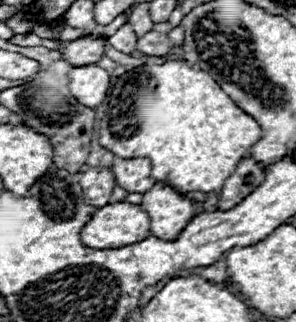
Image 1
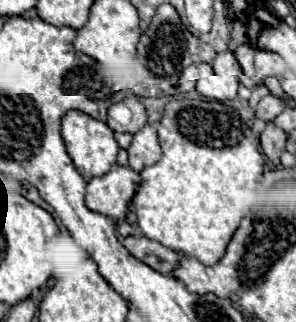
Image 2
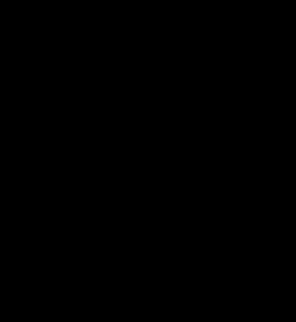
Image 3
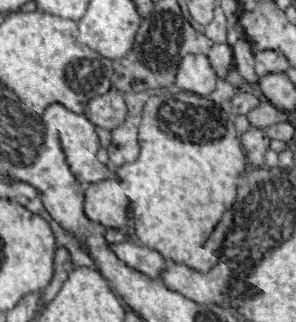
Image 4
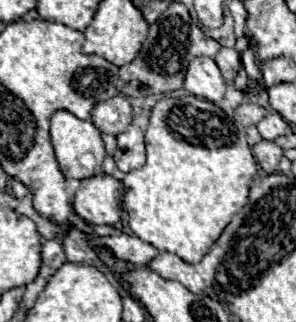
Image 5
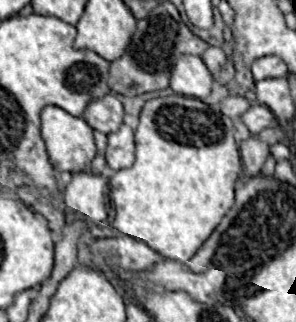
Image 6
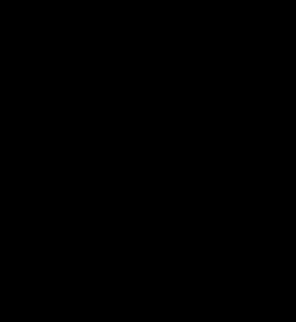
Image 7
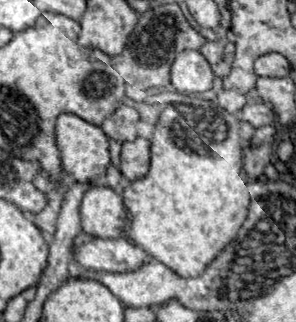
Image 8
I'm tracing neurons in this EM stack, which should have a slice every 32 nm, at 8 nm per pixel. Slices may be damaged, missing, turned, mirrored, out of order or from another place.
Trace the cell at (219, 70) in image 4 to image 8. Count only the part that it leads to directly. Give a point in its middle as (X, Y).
(214, 52)

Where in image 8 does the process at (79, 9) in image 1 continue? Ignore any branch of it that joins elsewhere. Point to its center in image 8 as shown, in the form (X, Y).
(272, 65)

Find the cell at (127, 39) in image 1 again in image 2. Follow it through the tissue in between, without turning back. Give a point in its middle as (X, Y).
(269, 109)

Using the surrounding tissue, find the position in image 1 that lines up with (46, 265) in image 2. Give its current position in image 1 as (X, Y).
(222, 298)

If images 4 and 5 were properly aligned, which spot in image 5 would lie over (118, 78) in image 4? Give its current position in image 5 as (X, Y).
(125, 83)

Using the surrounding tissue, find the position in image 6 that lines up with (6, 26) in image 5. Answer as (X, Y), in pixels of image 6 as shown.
(3, 21)

